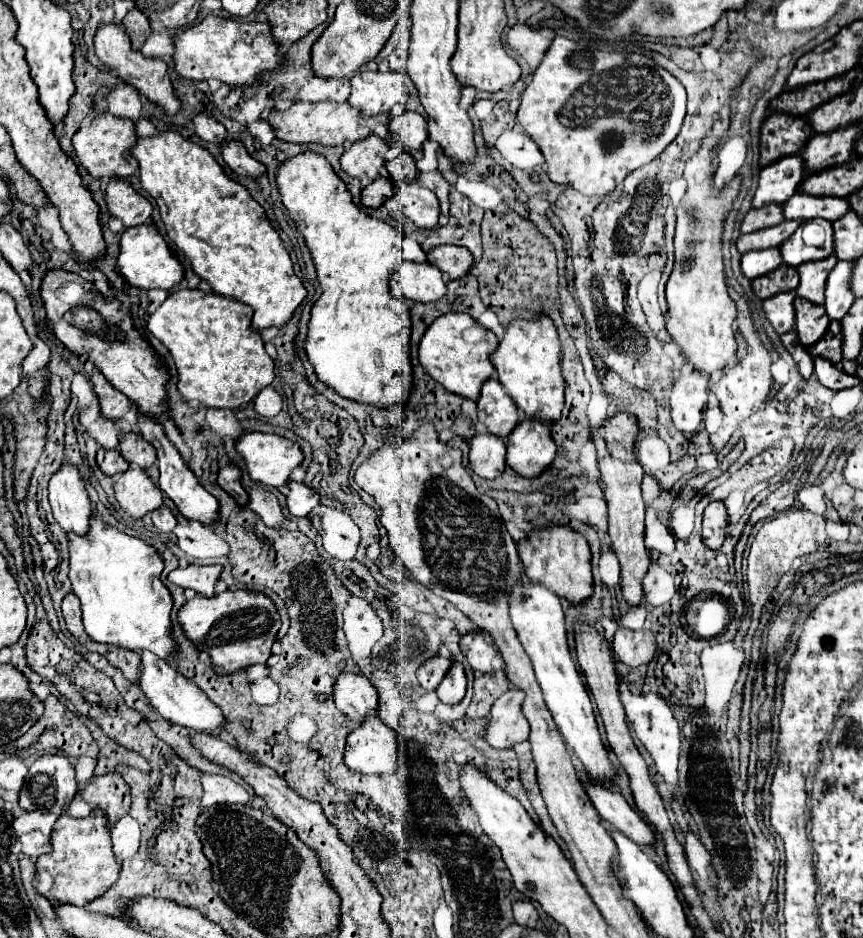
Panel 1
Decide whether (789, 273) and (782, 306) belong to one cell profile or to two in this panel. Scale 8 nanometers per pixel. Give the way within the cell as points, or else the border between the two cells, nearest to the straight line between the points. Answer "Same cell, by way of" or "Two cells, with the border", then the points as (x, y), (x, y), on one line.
Two cells, with the border (763, 301), (767, 300), (767, 298), (772, 298), (773, 296), (780, 294), (781, 292), (787, 293), (795, 291)

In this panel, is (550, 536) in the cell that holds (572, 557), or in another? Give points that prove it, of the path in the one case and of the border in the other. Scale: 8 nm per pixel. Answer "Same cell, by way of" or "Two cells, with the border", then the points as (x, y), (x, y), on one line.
Same cell, by way of (563, 542)

